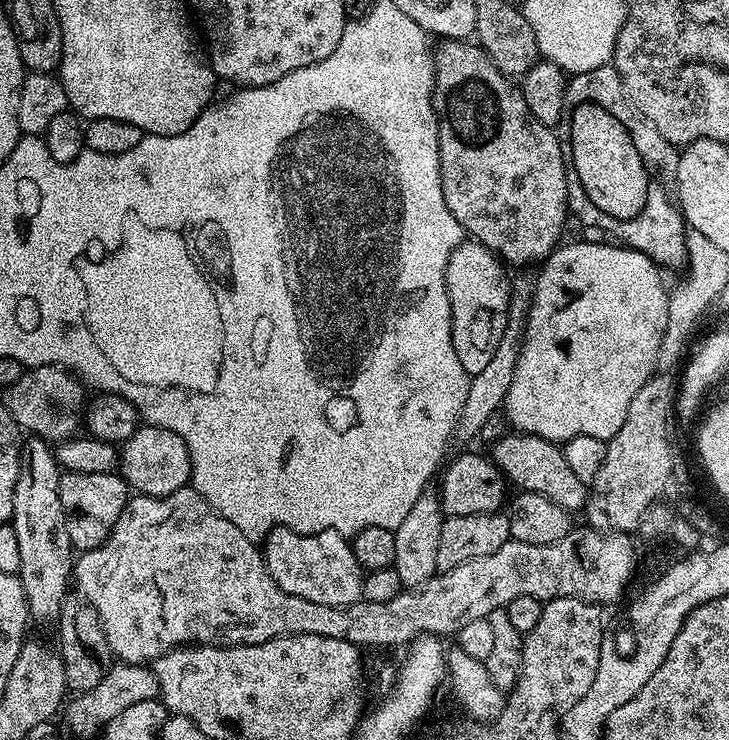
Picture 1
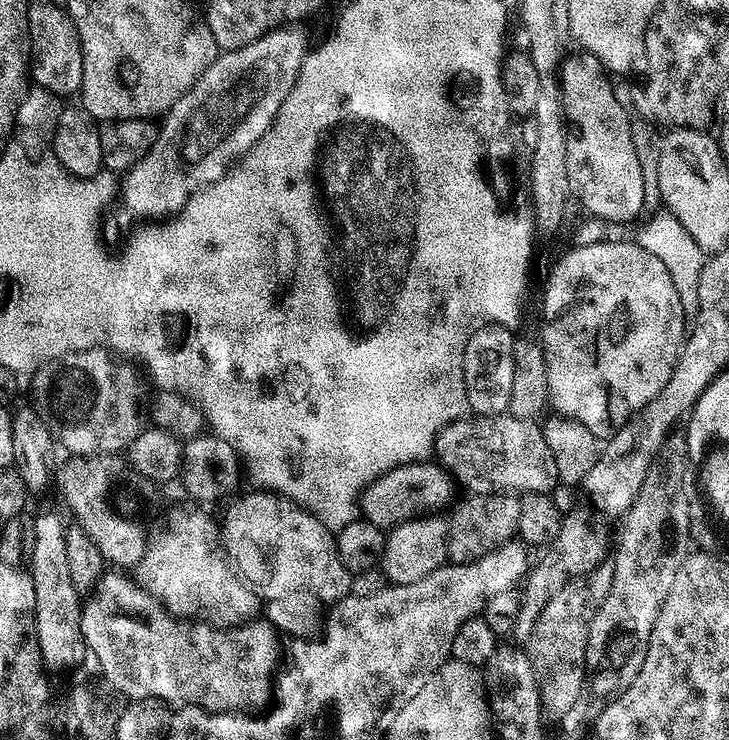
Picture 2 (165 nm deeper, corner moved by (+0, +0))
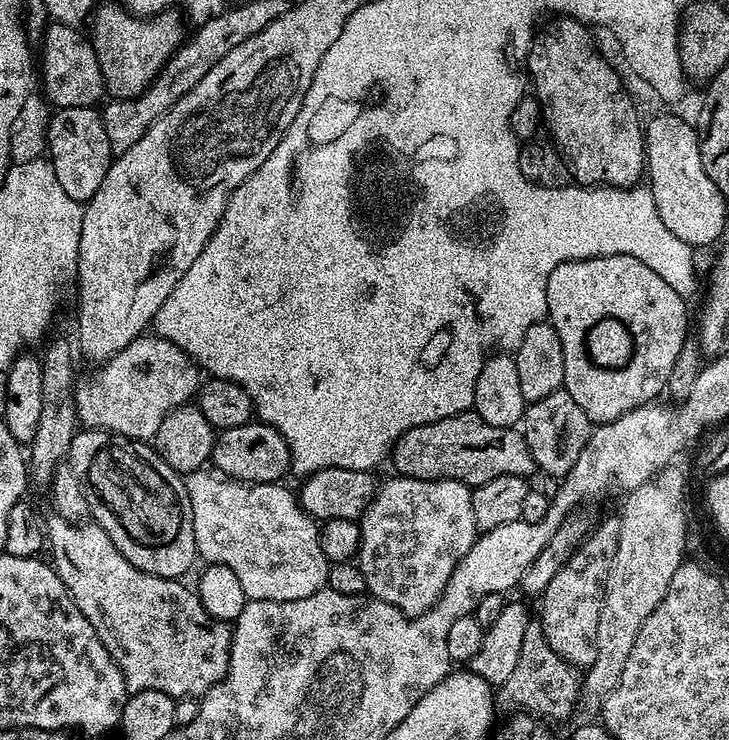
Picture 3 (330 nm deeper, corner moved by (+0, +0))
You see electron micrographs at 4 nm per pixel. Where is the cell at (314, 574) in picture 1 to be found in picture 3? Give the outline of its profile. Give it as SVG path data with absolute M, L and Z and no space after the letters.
M199 470L191 472L186 476L188 486L188 497L190 498L190 510L194 514L194 542L199 559L211 564L221 564L234 570L239 585L245 590L248 600L273 600L274 602L286 602L306 598L310 594L320 591L328 582L328 559L322 554L322 542L320 541L320 524L313 520L298 499L297 493L288 488L283 488L283 483L275 482L270 484L244 483L241 480L232 479L223 472L217 470Z

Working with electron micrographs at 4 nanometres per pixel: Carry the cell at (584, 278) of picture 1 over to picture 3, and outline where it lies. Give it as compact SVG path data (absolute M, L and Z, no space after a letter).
M614 254L613 256L587 256L584 260L568 260L564 264L558 265L554 270L554 274L550 274L550 278L546 282L546 302L548 303L547 319L550 321L552 329L558 334L558 338L562 338L562 354L564 355L564 386L563 391L570 394L570 398L574 398L574 402L578 402L578 406L582 406L582 410L588 416L589 420L597 425L609 424L612 420L617 420L622 414L626 414L630 410L642 407L643 404L653 403L657 399L659 392L663 393L668 386L670 378L670 370L674 370L674 362L678 362L678 350L682 350L684 341L689 339L688 332L688 308L685 297L678 295L676 289L666 286L666 282L662 282L662 278L658 278L658 274L654 274L654 270L650 270L650 266L646 266L646 262L638 262L638 258L630 258L626 254Z

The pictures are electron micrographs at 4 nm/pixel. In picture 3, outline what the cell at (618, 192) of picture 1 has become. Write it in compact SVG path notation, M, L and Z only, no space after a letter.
M556 18L544 32L537 31L528 47L527 75L532 76L536 87L534 97L540 104L547 135L560 149L567 171L580 186L603 186L605 188L635 188L645 179L646 157L644 155L645 129L640 116L620 81L620 76L608 65L608 60L596 49L589 25L575 18Z

